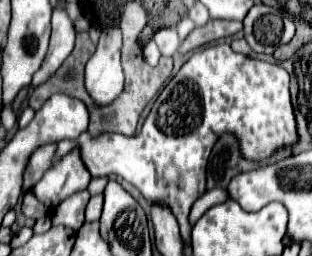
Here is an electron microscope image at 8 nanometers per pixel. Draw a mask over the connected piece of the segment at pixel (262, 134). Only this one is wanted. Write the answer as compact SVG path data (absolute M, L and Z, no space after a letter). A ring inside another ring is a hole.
M228 44L208 46L204 50L194 52L188 62L178 70L178 74L164 86L158 94L156 102L146 116L140 134L136 136L120 136L114 132L104 132L100 136L90 136L88 132L80 134L76 140L60 140L56 150L56 160L72 152L76 146L80 150L80 158L92 178L118 174L130 184L134 184L148 202L160 202L168 206L176 217L182 238L190 240L190 224L188 212L198 196L206 192L206 162L212 152L214 142L222 132L236 132L242 144L242 154L250 160L262 160L270 156L274 150L282 146L290 146L296 142L296 120L290 104L288 92L290 76L280 64L270 64L264 60L248 58L244 54L234 52Z

